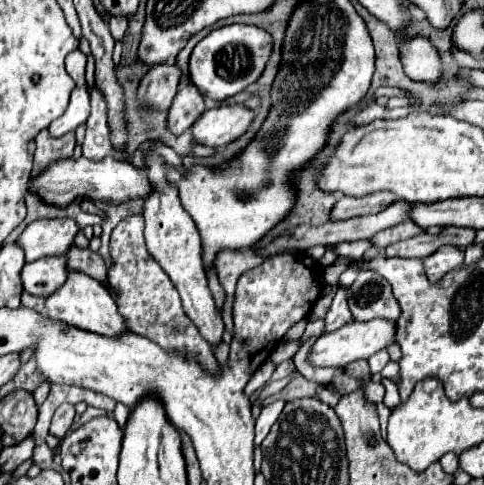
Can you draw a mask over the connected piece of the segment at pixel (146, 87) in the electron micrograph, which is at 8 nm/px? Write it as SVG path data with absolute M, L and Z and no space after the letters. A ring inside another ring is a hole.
M159 63L149 69L149 73L141 81L139 99L155 109L169 109L171 101L177 93L177 85L181 79L181 69L171 63Z

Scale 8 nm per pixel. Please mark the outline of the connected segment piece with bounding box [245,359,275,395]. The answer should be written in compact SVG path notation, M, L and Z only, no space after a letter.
M267 359L267 361L257 369L257 373L251 377L251 381L247 383L247 387L245 387L245 395L251 395L255 389L259 389L261 385L265 385L265 383L269 381L269 377L271 377L273 371L275 371L275 365Z

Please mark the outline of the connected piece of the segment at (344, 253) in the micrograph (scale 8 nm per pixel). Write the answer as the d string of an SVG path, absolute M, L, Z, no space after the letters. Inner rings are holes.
M351 241L351 243L339 243L339 245L327 245L327 249L333 249L339 257L355 257L359 259L367 249L371 247L369 241Z

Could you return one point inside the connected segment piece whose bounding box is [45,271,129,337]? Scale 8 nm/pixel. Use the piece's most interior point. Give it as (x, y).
(83, 302)

